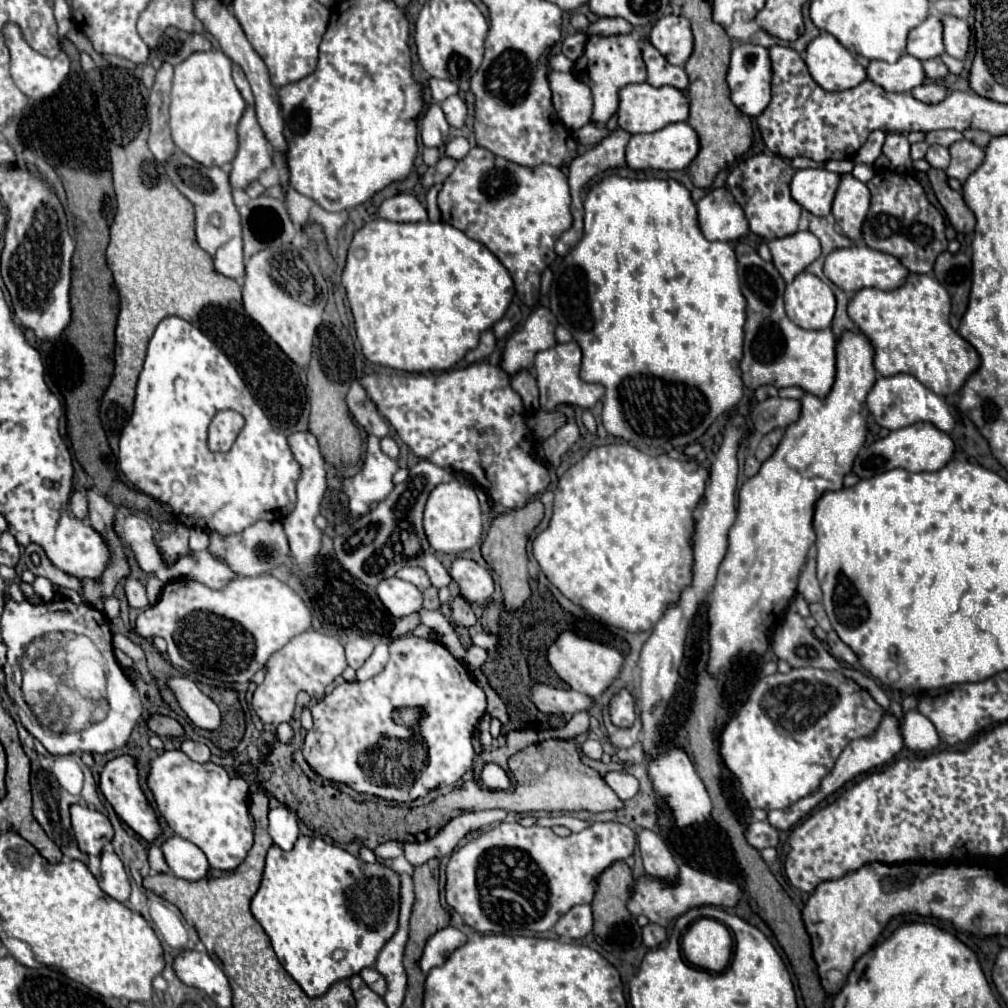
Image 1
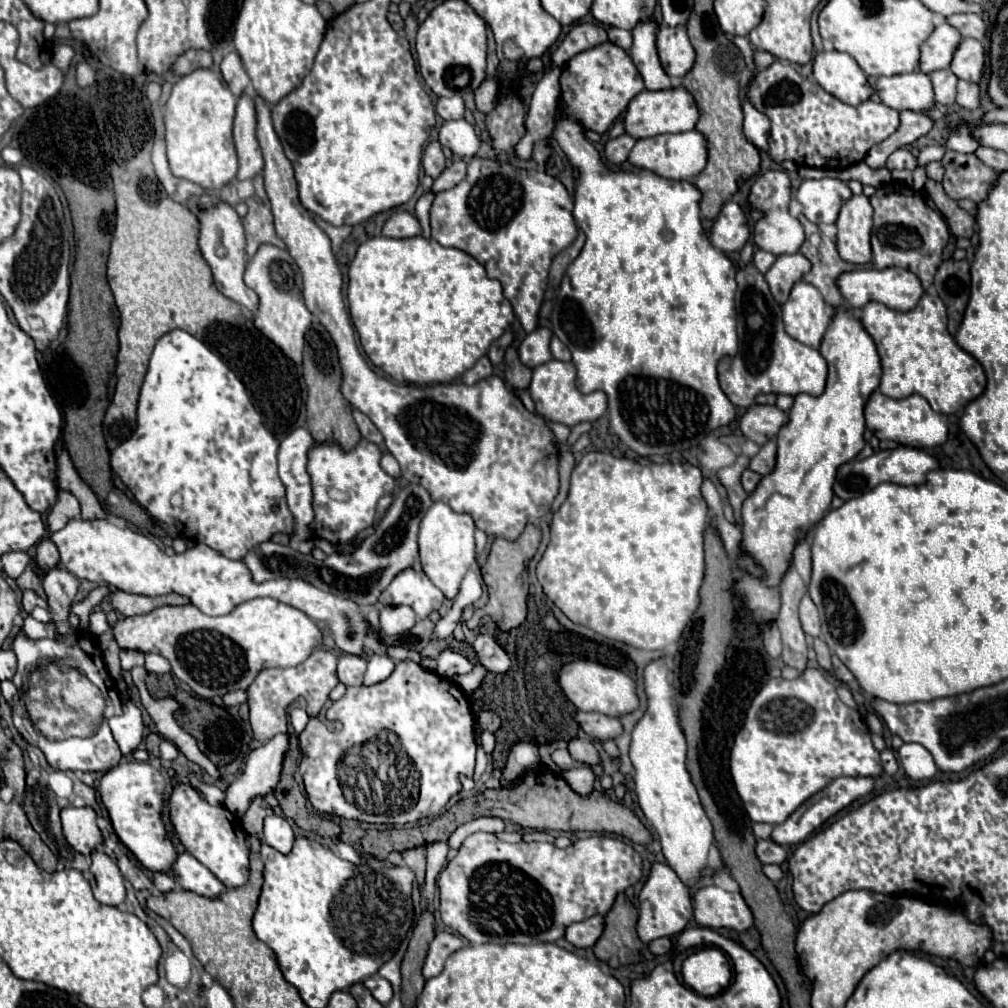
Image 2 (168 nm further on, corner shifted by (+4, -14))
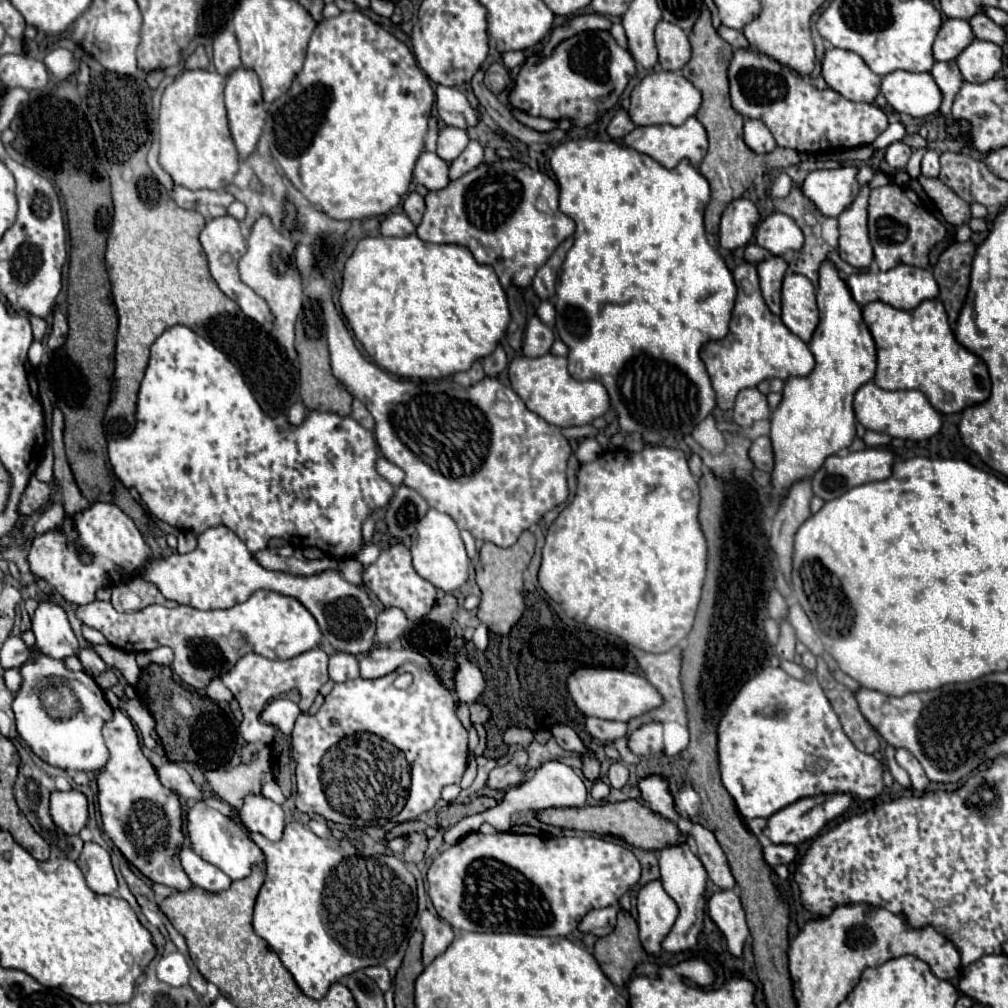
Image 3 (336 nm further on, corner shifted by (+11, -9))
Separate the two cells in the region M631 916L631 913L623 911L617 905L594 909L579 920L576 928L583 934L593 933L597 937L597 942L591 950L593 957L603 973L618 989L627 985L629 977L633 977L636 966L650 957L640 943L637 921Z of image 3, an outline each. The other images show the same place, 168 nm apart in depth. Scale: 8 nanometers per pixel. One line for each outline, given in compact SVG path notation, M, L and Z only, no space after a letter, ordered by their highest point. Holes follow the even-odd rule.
M616 905L589 911L579 920L576 929L583 934L593 933L597 938L603 937L615 928L618 908Z
M618 908L615 928L597 938L591 950L603 973L618 989L627 985L636 966L650 957L640 943L637 921L631 916Z

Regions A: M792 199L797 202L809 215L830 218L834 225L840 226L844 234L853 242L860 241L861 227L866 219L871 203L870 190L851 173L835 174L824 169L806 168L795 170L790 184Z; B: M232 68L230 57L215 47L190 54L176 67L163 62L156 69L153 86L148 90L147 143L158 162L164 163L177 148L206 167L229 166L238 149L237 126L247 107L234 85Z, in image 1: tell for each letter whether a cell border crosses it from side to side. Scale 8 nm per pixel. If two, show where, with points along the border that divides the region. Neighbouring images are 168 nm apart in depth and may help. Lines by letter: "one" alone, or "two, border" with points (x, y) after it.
A: two, border (839, 175), (837, 187), (831, 201), (831, 215)
B: two, border (173, 67), (169, 89), (168, 124), (171, 139), (176, 147)

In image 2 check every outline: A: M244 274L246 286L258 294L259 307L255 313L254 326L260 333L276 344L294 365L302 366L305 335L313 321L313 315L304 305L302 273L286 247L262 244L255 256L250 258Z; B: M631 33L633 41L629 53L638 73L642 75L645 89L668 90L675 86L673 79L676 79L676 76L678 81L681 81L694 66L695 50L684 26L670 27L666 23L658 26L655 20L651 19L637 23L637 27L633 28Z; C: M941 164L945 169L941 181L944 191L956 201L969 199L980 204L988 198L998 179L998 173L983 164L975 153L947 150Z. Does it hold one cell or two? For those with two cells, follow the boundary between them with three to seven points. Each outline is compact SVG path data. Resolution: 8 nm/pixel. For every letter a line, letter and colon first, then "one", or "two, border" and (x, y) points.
A: one
B: two, border (659, 26), (655, 42), (657, 54), (665, 73), (673, 78)
C: one

